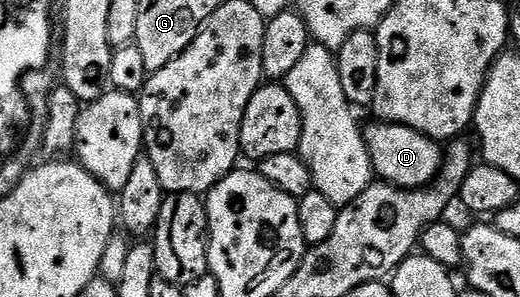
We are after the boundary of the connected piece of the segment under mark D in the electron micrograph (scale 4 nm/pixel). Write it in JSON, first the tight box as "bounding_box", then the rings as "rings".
{"bounding_box":[364,120,444,190],"rings":[[[374,120],[371,123],[364,130],[366,147],[374,165],[374,173],[381,181],[404,190],[416,190],[430,185],[438,177],[444,150],[435,139],[395,122]]]}

